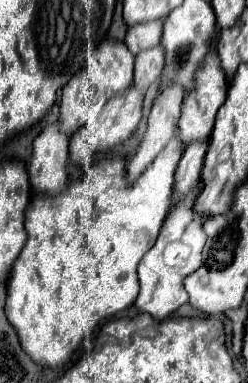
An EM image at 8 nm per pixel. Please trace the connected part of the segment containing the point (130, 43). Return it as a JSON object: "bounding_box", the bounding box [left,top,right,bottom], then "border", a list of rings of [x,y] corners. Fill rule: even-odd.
{"bounding_box":[125,21,163,55],"border":[[[151,21],[151,23],[143,23],[143,25],[133,25],[127,31],[125,37],[125,45],[129,47],[129,51],[133,55],[151,49],[155,45],[161,43],[161,35],[163,35],[163,21]]]}

